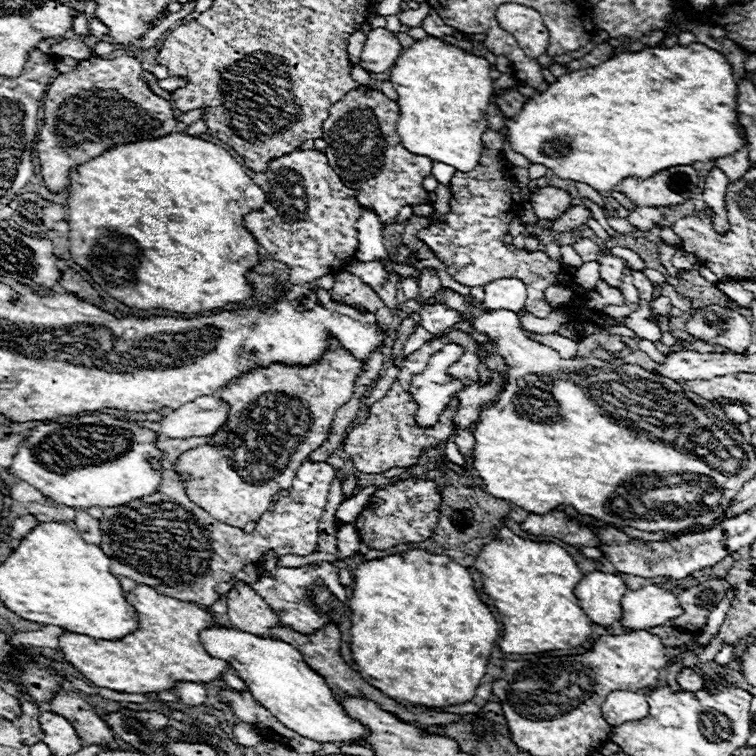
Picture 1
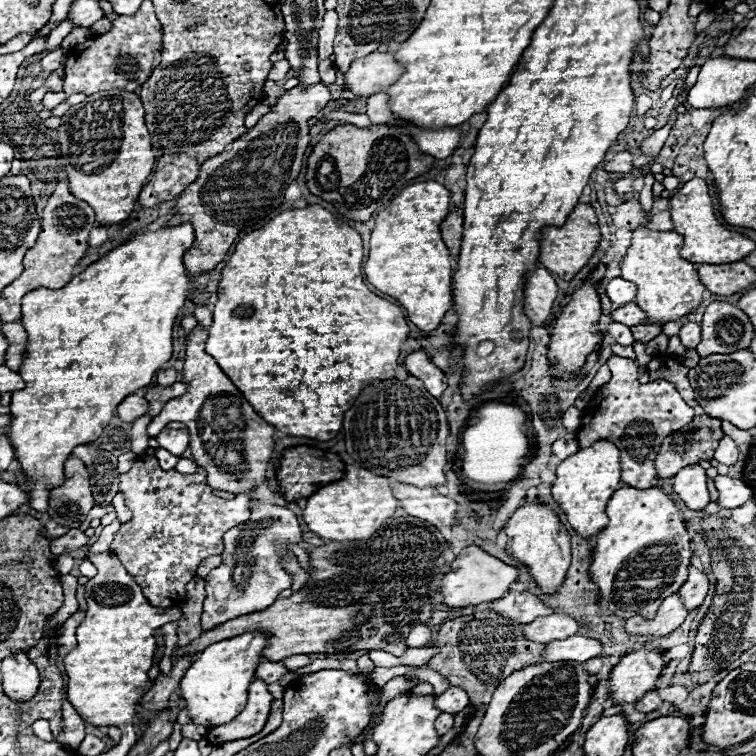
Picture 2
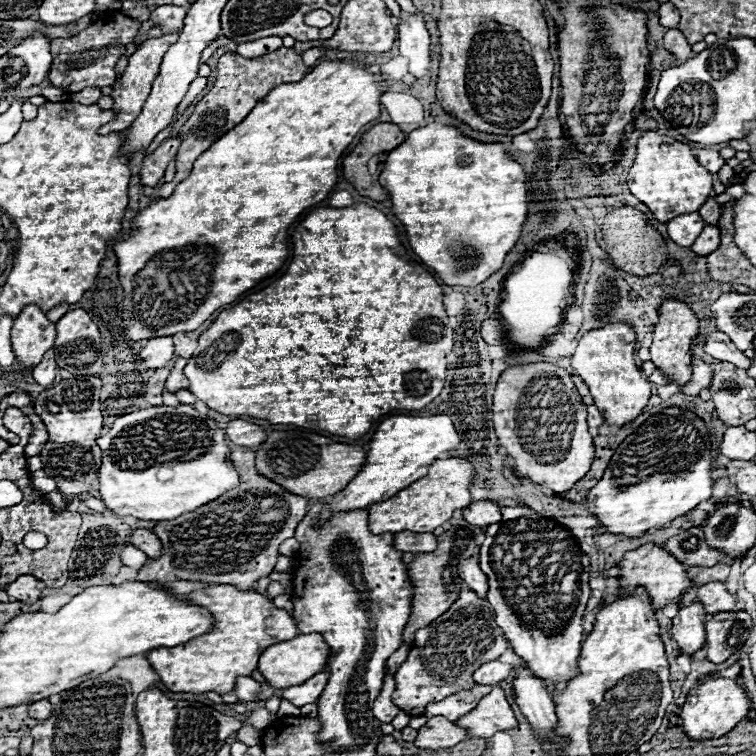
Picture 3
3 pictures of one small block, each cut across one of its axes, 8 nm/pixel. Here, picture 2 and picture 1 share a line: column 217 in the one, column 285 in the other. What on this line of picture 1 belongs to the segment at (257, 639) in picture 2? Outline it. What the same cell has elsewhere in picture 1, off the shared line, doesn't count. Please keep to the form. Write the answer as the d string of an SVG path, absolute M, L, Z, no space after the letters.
M224 626L206 628L204 632L200 632L200 642L210 656L226 660L246 682L252 696L296 734L320 744L328 742L350 746L360 744L368 738L368 726L346 714L340 698L332 692L332 688L328 688L326 680L302 660L302 654L294 646L282 640L260 638Z

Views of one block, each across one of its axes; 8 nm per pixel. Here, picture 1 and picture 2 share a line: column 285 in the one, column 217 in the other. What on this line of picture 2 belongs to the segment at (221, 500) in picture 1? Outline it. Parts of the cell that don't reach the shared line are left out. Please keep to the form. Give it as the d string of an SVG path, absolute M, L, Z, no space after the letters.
M200 324L188 336L186 358L182 382L188 384L188 392L168 400L158 416L148 424L148 436L156 438L156 434L168 422L182 422L190 430L192 438L192 454L198 466L206 470L206 484L214 490L224 490L232 494L254 494L256 486L266 484L266 468L270 456L274 452L274 432L276 428L266 424L254 408L246 402L242 392L224 376L222 368L204 352L204 344L208 338L208 330Z

